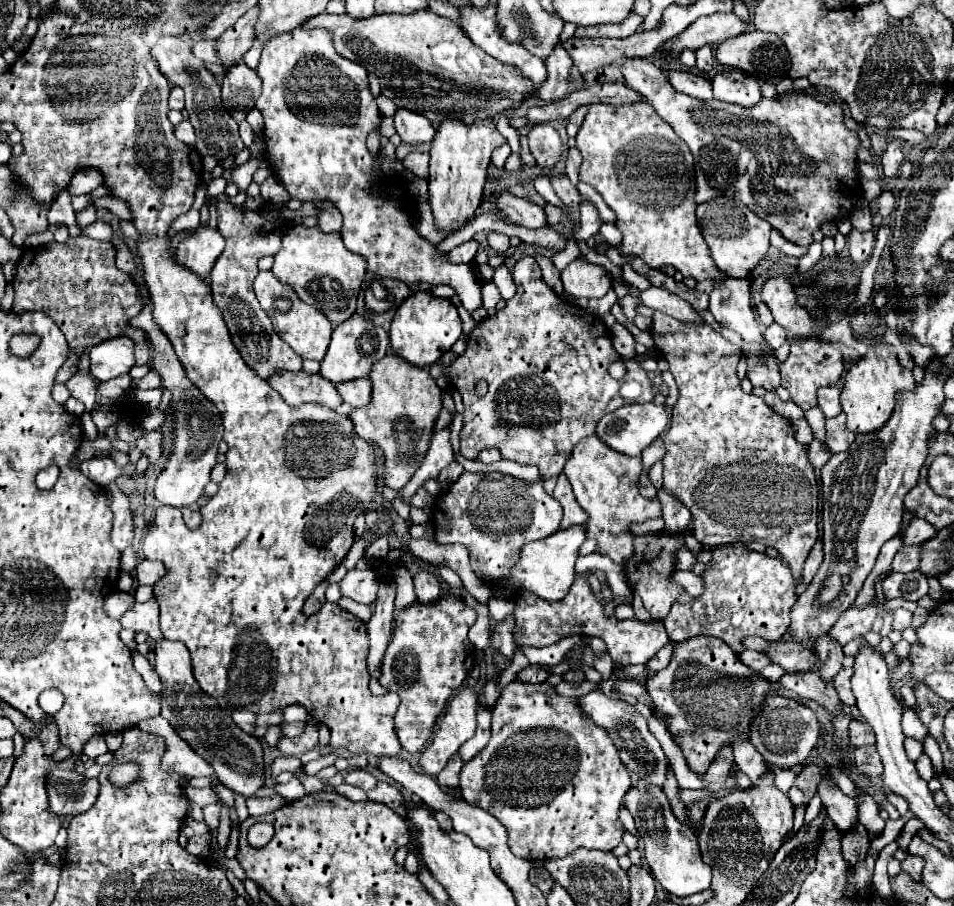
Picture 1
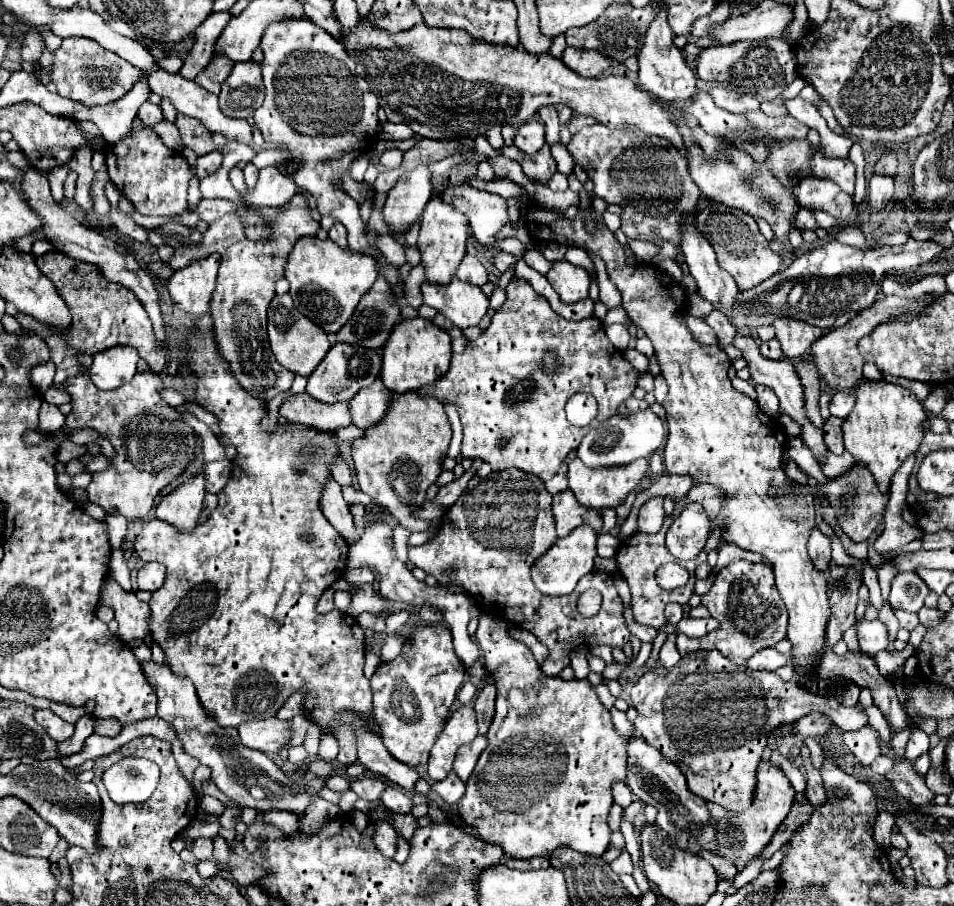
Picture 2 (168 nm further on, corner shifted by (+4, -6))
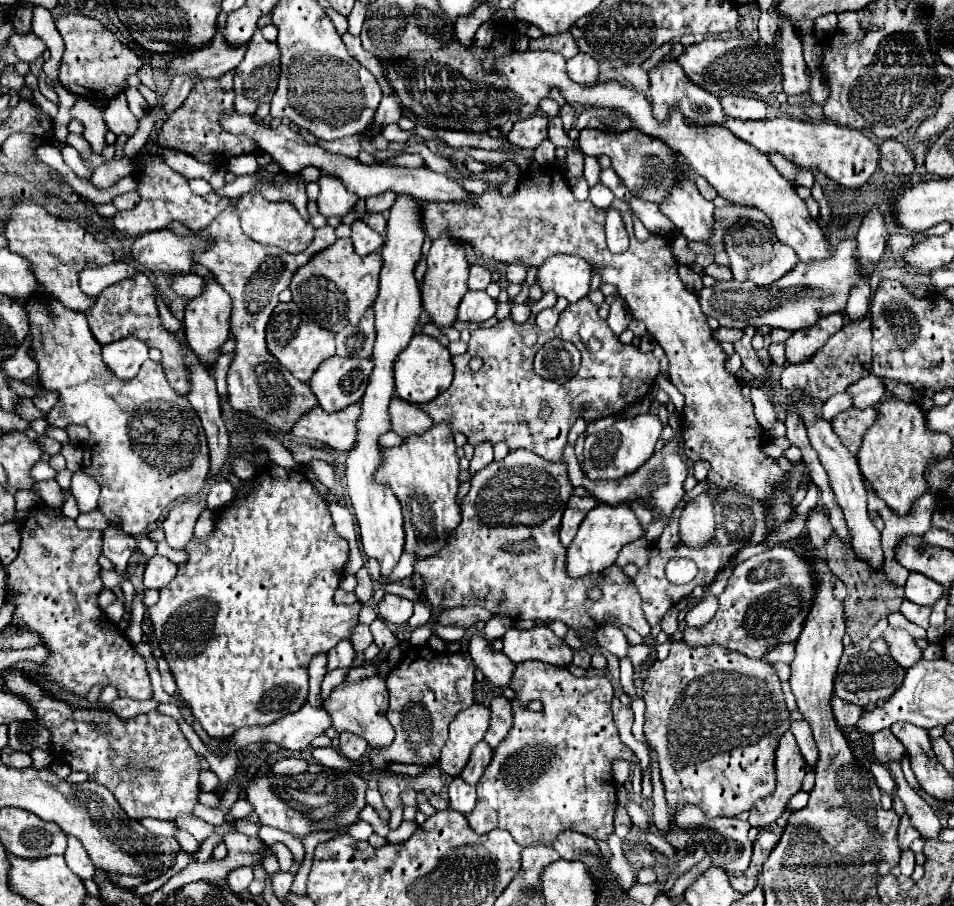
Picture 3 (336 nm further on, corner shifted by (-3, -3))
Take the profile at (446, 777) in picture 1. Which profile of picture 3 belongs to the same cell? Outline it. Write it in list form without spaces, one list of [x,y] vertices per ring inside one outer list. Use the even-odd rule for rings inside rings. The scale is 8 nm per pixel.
[[[461,776],[453,778],[449,784],[449,806],[461,814],[467,814],[475,808],[475,786],[465,784]]]

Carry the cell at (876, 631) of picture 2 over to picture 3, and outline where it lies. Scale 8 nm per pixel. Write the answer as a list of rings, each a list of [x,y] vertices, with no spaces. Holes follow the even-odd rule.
[[[887,628],[881,638],[887,642],[889,646],[889,656],[903,668],[913,666],[919,658],[921,658],[921,650],[915,646],[913,636],[907,630],[895,630],[895,628]]]

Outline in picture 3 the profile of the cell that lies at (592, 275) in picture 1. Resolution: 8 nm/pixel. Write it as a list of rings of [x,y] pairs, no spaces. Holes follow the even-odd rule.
[[[557,254],[539,266],[537,280],[543,292],[551,290],[573,304],[589,294],[591,266],[579,256]]]

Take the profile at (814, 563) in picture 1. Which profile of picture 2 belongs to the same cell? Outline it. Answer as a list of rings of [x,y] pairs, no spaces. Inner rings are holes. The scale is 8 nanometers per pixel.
[[[814,527],[814,531],[810,533],[810,539],[808,539],[808,553],[810,553],[810,559],[812,559],[816,569],[826,571],[830,567],[830,563],[832,563],[830,539],[816,527]]]

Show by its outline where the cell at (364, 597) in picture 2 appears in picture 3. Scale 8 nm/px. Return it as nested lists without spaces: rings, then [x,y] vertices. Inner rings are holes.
[[[385,594],[379,600],[379,608],[377,608],[379,616],[391,624],[407,624],[407,620],[413,614],[413,602],[403,598],[403,596],[395,596],[395,594]]]

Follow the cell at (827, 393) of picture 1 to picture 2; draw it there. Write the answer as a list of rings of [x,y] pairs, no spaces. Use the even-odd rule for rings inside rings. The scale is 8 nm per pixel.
[[[838,391],[832,395],[832,403],[830,403],[830,413],[834,417],[846,419],[850,415],[850,411],[854,409],[856,403],[856,395],[852,391]]]

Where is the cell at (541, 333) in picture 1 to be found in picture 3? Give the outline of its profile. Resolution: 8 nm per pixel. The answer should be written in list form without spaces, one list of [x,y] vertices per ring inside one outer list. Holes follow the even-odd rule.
[[[545,292],[539,302],[527,300],[531,308],[527,322],[517,324],[511,316],[507,316],[493,328],[479,328],[471,332],[467,352],[453,356],[453,384],[431,402],[419,404],[419,408],[429,414],[433,422],[449,420],[453,430],[465,434],[471,446],[481,442],[507,442],[509,450],[525,448],[543,460],[561,462],[567,446],[567,434],[583,406],[589,406],[583,414],[585,422],[589,424],[603,416],[617,416],[629,404],[643,400],[659,374],[659,360],[651,352],[639,352],[633,344],[621,344],[619,338],[609,330],[607,322],[599,318],[597,306],[589,298],[569,304],[561,312],[555,330],[541,332],[535,326],[535,316],[545,308],[553,308],[555,302],[555,294]],[[527,330],[537,332],[537,342],[533,346],[523,342],[523,334]],[[547,338],[567,338],[583,354],[579,372],[565,384],[549,382],[537,376],[533,370],[533,358],[539,350],[539,344],[547,342]],[[473,356],[483,358],[483,368],[479,372],[469,370],[469,358]]]

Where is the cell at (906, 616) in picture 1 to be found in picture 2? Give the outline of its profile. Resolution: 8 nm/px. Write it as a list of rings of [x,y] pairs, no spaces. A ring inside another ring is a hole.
[[[894,611],[898,621],[900,621],[900,627],[908,629],[908,631],[914,631],[914,627],[918,625],[918,615],[916,613],[908,613],[908,611]]]

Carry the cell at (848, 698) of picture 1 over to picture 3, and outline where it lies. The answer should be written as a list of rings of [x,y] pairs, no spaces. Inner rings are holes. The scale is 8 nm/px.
[[[873,650],[869,652],[855,652],[855,654],[843,654],[837,674],[835,674],[835,684],[833,684],[833,694],[839,696],[845,702],[851,702],[855,706],[867,706],[871,702],[877,702],[879,698],[889,698],[901,684],[905,676],[905,668],[901,668],[889,654],[879,656]]]

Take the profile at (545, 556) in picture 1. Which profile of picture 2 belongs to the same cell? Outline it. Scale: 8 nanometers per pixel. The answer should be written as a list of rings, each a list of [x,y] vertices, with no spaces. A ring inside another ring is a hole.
[[[576,527],[568,537],[558,539],[534,565],[532,569],[532,579],[534,585],[544,593],[544,595],[552,595],[552,597],[560,597],[560,595],[570,595],[576,587],[576,583],[580,581],[580,577],[584,577],[586,573],[590,573],[594,569],[594,557],[596,557],[596,531],[592,527]]]

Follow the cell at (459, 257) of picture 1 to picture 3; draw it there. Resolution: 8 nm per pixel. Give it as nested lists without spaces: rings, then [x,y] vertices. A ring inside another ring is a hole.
[[[473,264],[469,270],[469,288],[471,290],[485,290],[489,282],[491,282],[491,272],[481,264]]]

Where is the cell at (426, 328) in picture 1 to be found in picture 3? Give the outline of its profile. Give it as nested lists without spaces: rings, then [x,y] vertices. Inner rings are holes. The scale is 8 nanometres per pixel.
[[[423,332],[415,334],[409,346],[395,360],[395,392],[399,398],[411,404],[425,404],[433,400],[433,396],[449,388],[451,380],[453,380],[453,364],[451,364],[449,350],[443,348],[439,340]]]

